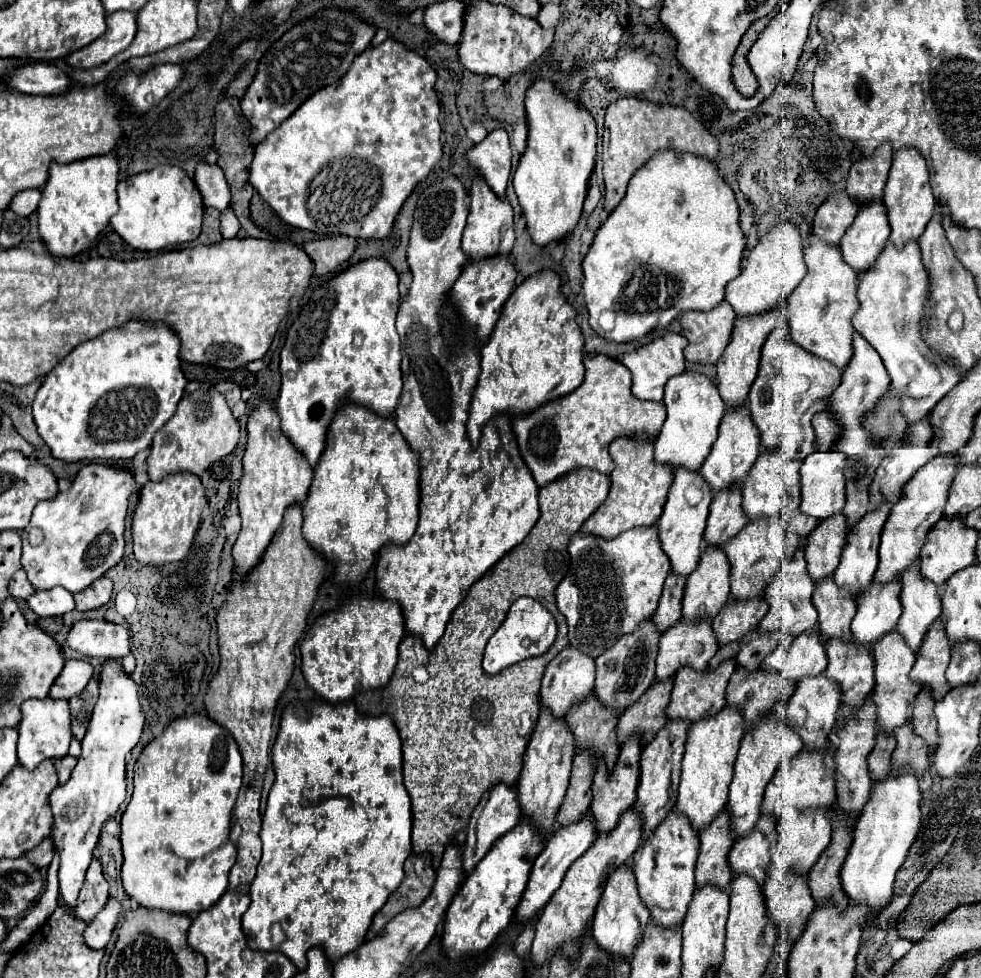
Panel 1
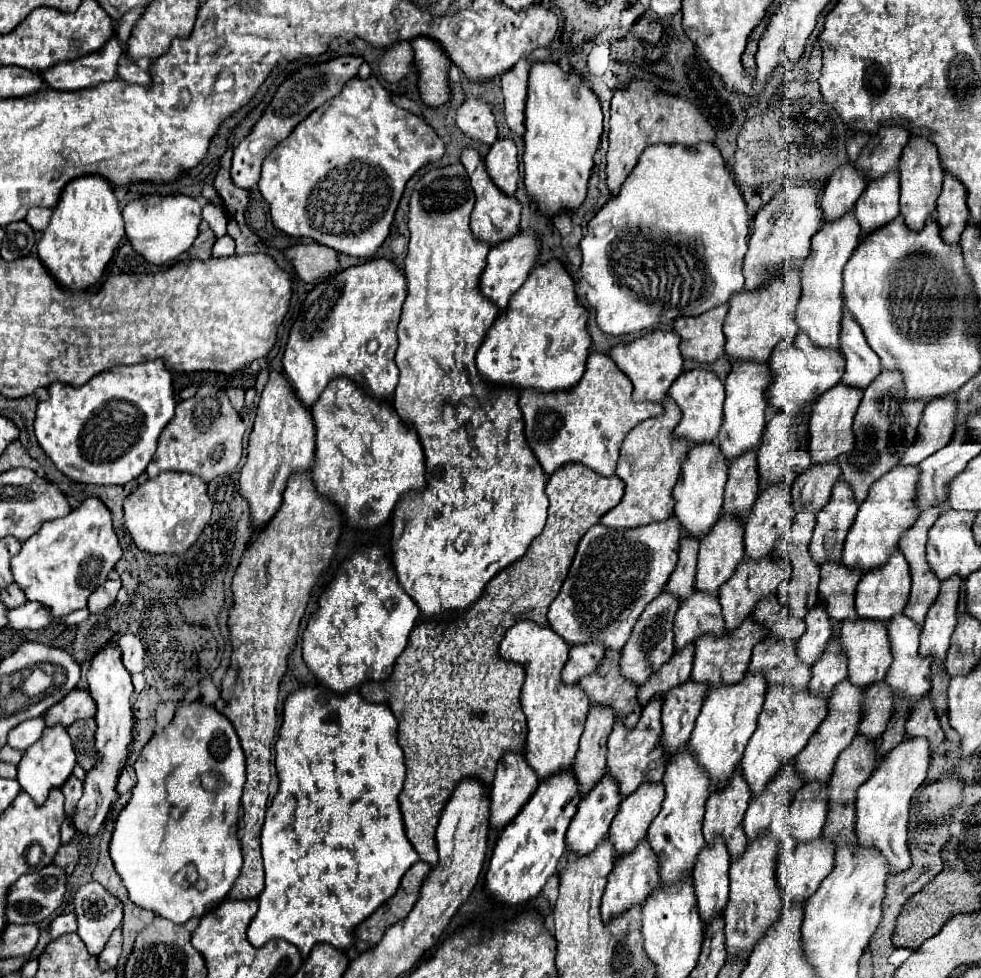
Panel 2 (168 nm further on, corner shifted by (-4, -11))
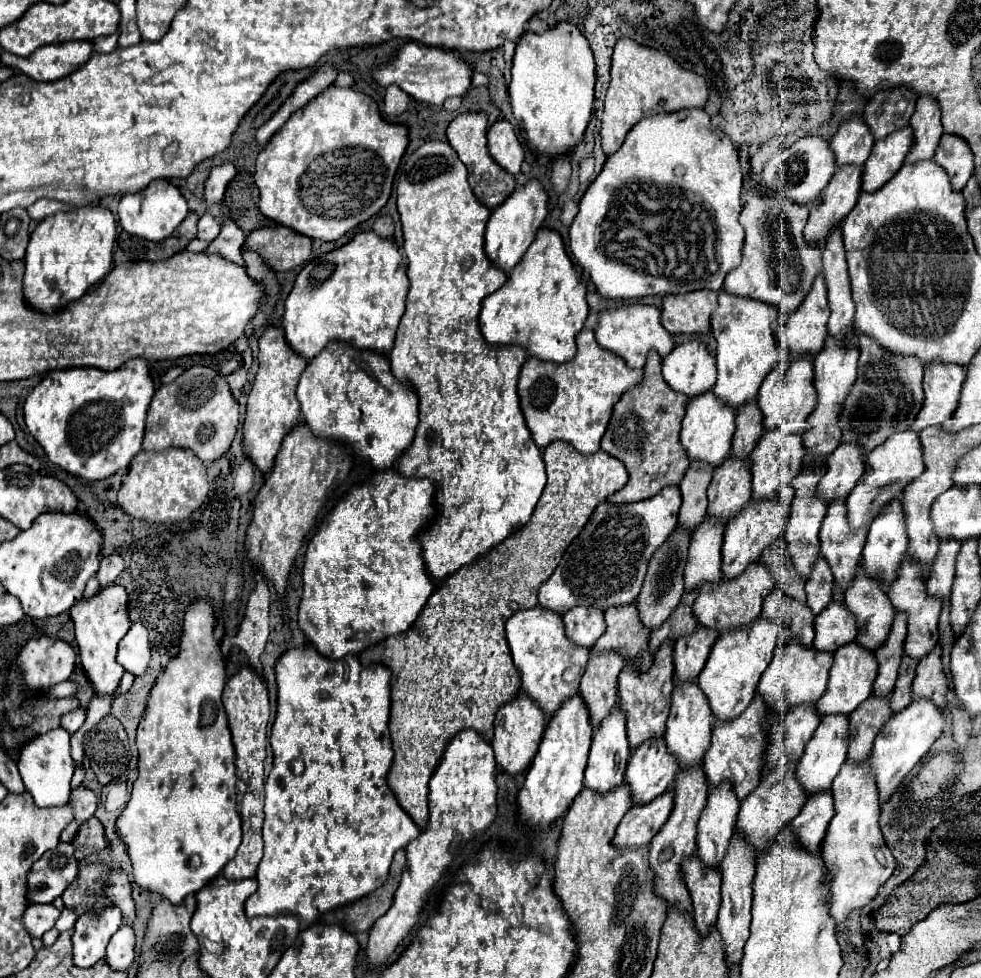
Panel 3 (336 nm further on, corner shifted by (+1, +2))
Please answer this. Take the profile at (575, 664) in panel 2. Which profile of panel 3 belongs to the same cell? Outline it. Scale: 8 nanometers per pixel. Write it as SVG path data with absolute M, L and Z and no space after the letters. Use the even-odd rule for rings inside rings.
M574 607L564 615L566 637L578 645L590 649L598 637L606 631L604 613L594 607Z

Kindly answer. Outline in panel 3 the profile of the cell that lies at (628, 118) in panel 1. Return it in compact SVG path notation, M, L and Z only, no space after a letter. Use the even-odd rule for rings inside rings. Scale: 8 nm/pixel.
M618 39L612 55L610 69L610 85L604 99L602 111L602 149L604 155L622 147L628 131L648 115L660 113L676 113L682 109L704 109L708 99L706 81L692 71L682 69L674 59L670 59L664 51L654 51L650 47L642 47L632 39Z

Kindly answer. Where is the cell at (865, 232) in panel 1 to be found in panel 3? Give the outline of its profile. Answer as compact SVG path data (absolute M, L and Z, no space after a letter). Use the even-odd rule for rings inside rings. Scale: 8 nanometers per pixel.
M904 127L890 133L886 139L876 141L866 165L862 165L862 191L876 193L886 185L902 167L904 157L912 145L912 129Z

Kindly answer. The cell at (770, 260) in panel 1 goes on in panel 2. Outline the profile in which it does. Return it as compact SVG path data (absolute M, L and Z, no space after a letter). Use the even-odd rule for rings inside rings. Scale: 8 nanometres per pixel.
M803 182L799 186L783 186L753 218L753 234L749 238L749 250L745 256L745 288L755 290L777 274L787 260L805 262L809 254L811 236L821 228L823 210L819 206L821 188L815 182Z

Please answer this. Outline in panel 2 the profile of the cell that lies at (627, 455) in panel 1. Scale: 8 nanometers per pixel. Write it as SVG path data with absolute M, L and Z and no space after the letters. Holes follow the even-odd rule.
M669 394L663 398L661 406L663 406L663 414L639 422L623 440L615 474L625 482L625 496L613 510L609 510L601 518L605 526L635 528L649 522L667 520L673 514L673 506L675 506L673 488L681 474L681 464L685 462L689 442L673 436L673 430L679 424L681 414L673 398L669 398Z

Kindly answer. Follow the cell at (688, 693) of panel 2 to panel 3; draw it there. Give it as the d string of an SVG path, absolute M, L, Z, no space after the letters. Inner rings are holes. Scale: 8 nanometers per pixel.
M696 629L694 635L682 637L674 645L674 685L694 681L704 669L710 649L716 643L716 633Z

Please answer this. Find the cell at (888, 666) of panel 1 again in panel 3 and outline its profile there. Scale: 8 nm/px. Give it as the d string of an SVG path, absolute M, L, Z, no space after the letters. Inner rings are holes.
M908 555L902 561L902 569L900 569L894 585L890 585L890 589L888 589L888 597L890 597L890 603L892 603L896 613L908 615L908 635L904 641L904 655L920 661L938 643L938 615L942 609L942 601L936 597L930 597L926 593L926 587L922 583L918 567L914 565L914 561L910 561Z

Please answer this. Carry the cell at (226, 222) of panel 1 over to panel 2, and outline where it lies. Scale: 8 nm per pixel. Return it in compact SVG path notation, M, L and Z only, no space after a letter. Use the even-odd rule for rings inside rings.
M223 236L213 246L213 256L233 256L235 254L235 242L231 236Z

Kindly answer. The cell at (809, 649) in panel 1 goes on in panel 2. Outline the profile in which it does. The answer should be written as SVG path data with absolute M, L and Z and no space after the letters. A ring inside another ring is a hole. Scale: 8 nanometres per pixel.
M817 604L813 610L809 610L805 622L807 622L807 630L797 642L799 660L813 666L823 654L827 640L831 638L831 620L827 616L827 610L821 604Z

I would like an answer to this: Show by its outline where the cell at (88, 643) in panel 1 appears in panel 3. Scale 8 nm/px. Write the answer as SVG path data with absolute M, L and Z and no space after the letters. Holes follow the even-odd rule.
M132 623L126 637L118 647L118 661L130 673L142 675L150 661L150 641L148 631L142 623Z

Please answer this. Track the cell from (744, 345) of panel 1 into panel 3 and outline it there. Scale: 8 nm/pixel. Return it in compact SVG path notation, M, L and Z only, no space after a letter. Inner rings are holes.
M748 179L748 197L740 213L740 225L746 229L742 263L726 275L724 291L736 297L750 297L768 305L776 305L788 315L794 313L808 295L816 275L822 271L822 251L804 243L804 225L808 207L790 203L786 197L762 197L756 181Z

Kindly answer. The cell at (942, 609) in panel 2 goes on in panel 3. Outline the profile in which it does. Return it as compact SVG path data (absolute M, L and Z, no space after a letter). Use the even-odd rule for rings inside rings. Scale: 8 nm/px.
M942 541L938 549L938 557L930 569L930 577L926 581L926 591L932 597L948 599L952 581L954 581L954 567L956 567L956 555L960 551L958 541Z

